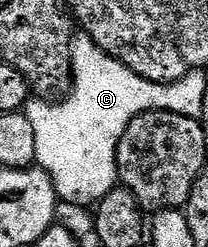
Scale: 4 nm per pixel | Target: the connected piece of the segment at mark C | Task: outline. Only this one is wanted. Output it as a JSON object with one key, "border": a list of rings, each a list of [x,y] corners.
{"border":[[[74,37],[69,48],[73,95],[62,106],[34,97],[28,103],[27,117],[31,120],[31,128],[35,128],[36,165],[51,176],[53,185],[57,187],[58,199],[64,205],[66,202],[69,206],[93,208],[118,185],[117,145],[123,132],[131,124],[131,120],[139,117],[146,110],[174,109],[178,105],[176,103],[178,87],[173,84],[151,82],[139,76],[122,62],[100,50],[89,37],[80,37]]]}

